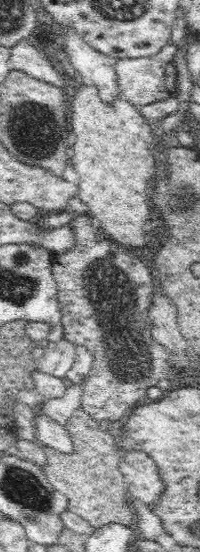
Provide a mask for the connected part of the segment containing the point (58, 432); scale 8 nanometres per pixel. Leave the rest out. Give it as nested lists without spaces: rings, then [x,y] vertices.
[[[45,414],[36,415],[33,420],[35,441],[65,454],[73,452],[73,441],[66,428]]]

